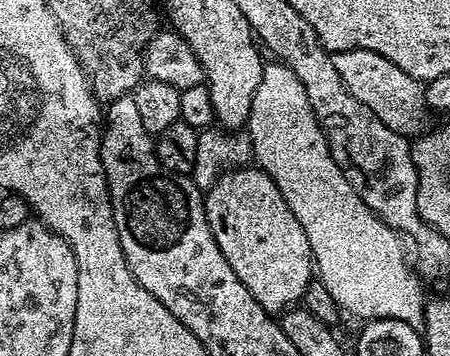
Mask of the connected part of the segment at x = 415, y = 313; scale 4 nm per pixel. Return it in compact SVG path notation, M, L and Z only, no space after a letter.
M267 64L263 68L260 87L256 87L256 95L252 99L248 122L250 148L257 168L269 175L276 187L280 187L284 203L288 203L288 207L292 207L292 215L300 219L300 227L304 227L310 252L314 254L317 276L338 301L338 307L343 314L351 313L352 316L359 317L359 322L362 323L385 317L400 319L413 329L421 330L426 310L426 301L422 297L424 281L412 268L411 262L410 265L406 262L403 238L398 230L388 227L388 223L380 220L362 202L352 183L348 183L348 179L332 159L330 148L326 145L326 135L318 126L316 115L308 103L304 83L296 79L296 75L287 65L273 64Z

